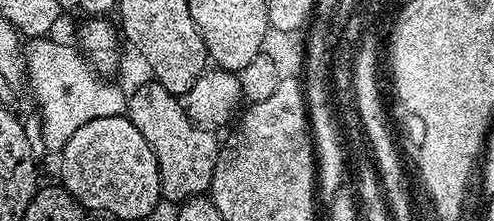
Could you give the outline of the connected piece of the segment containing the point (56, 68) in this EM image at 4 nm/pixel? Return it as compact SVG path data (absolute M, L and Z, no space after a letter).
M53 37L30 38L24 44L25 77L27 87L37 98L41 110L41 123L45 126L45 147L53 153L60 153L67 145L71 133L87 121L95 121L108 115L125 115L127 95L113 83L104 83L76 46L56 43Z

